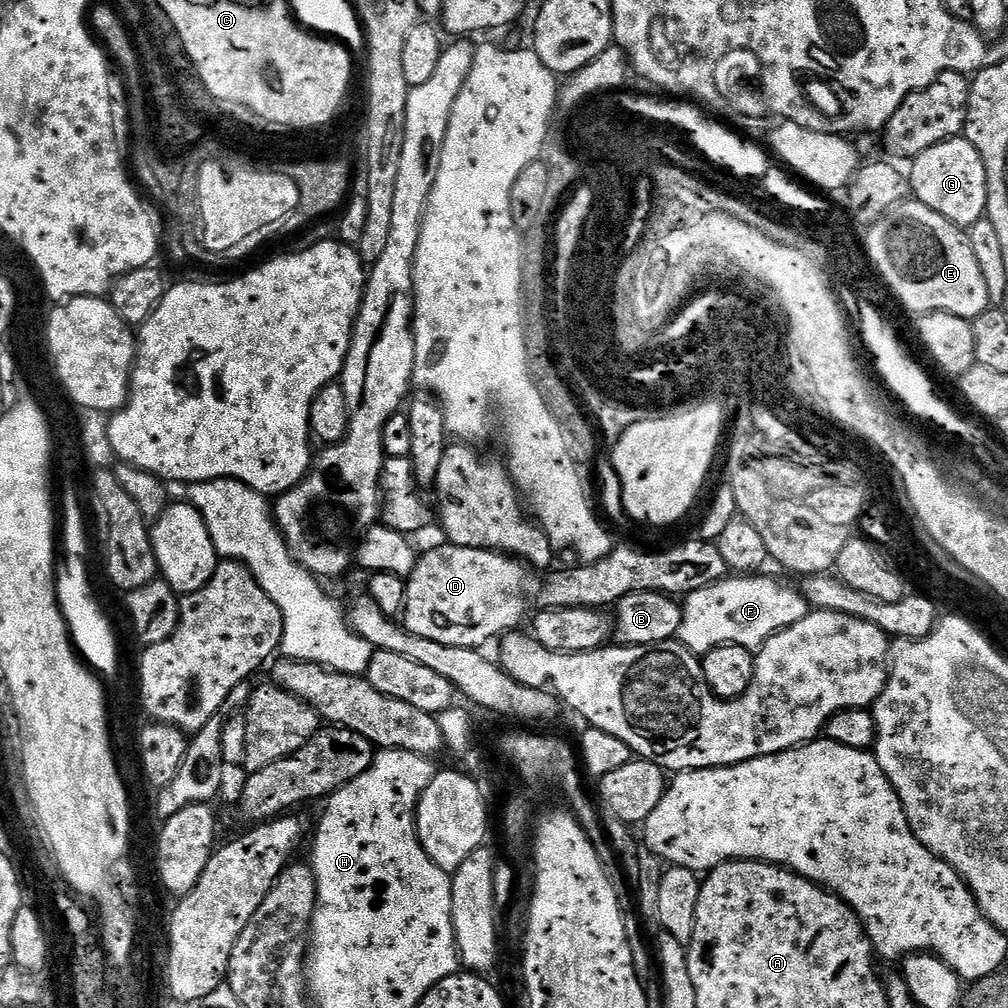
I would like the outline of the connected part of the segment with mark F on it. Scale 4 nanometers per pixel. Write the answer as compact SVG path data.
M732 574L683 597L679 643L701 658L723 644L759 650L775 632L808 616L810 605L797 589L795 592L764 575Z

